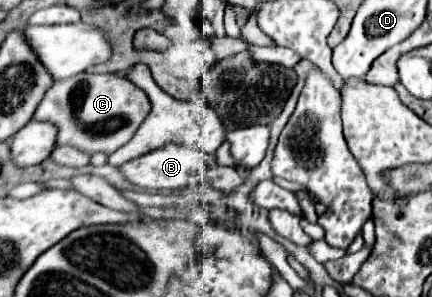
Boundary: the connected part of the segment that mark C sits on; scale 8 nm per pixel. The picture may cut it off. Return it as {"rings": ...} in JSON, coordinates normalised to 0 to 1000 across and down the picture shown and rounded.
{"rings":[[[188,242],[155,269],[132,269],[100,323],[81,404],[118,411],[137,431],[137,492],[174,492],[192,512],[262,519],[271,498],[294,485],[317,444],[326,411],[340,397],[350,343],[340,316],[303,283],[294,263],[271,249],[206,249]]]}

